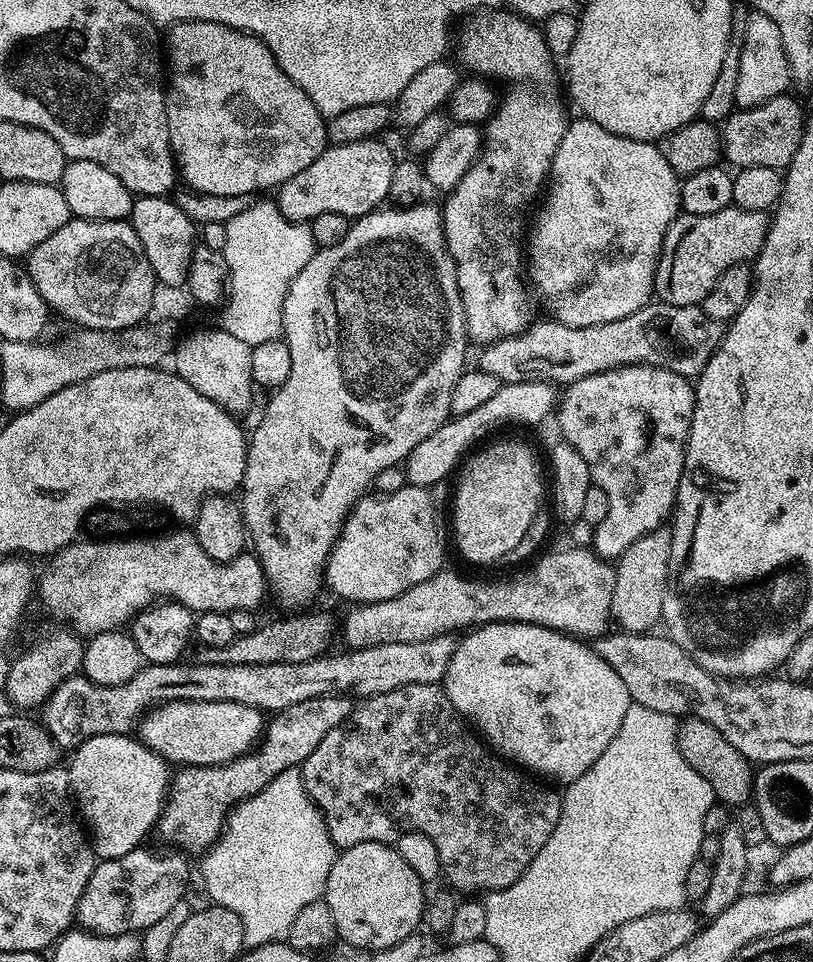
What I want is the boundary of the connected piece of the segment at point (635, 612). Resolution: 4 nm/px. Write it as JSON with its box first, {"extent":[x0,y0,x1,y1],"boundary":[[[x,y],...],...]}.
{"extent":[612,526,674,634],"boundary":[[[661,526],[638,538],[615,561],[616,581],[612,613],[615,623],[629,634],[644,634],[661,623],[668,589],[670,550],[674,546],[671,527]]]}

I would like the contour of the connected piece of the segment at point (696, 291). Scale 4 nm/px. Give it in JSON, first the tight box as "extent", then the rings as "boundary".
{"extent":[655,206,769,306],"boundary":[[[735,206],[718,210],[718,214],[684,212],[677,216],[664,235],[664,248],[656,266],[655,295],[663,303],[674,306],[703,305],[706,294],[714,290],[714,282],[718,282],[730,266],[755,261],[764,245],[769,223],[769,213]]]}

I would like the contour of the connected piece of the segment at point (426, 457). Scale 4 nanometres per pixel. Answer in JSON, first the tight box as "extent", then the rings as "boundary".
{"extent":[402,382,558,489],"boundary":[[[542,382],[501,384],[500,389],[483,406],[478,406],[478,410],[470,410],[464,416],[453,415],[437,432],[430,434],[430,438],[426,438],[422,442],[418,442],[418,446],[414,446],[414,450],[402,465],[402,471],[408,475],[407,483],[417,488],[431,489],[432,484],[446,479],[452,471],[453,475],[457,471],[458,465],[465,459],[469,449],[488,438],[483,438],[483,436],[490,435],[499,424],[542,423],[551,412],[553,415],[554,405],[558,400],[557,393],[552,392],[555,392],[553,385]]]}

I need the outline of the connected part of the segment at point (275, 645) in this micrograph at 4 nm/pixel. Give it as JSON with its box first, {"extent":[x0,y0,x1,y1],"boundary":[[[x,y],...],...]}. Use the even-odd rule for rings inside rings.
{"extent":[198,612,338,666],"boundary":[[[328,612],[308,614],[290,614],[286,620],[276,620],[273,624],[261,623],[250,634],[237,636],[226,646],[221,648],[204,648],[198,656],[201,664],[233,664],[246,666],[247,664],[277,664],[278,662],[310,662],[325,655],[332,644],[332,635],[337,635],[338,624],[332,621]]]}

